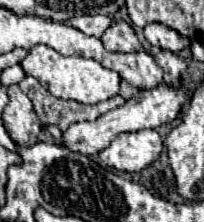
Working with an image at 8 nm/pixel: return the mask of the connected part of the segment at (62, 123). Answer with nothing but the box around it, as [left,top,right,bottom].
[18,76,126,132]

